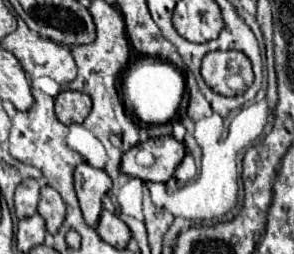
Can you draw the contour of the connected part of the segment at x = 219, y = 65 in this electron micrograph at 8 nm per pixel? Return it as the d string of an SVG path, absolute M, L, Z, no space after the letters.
M211 51L203 57L201 65L201 77L203 81L219 95L233 97L237 91L229 89L227 79L231 75L243 77L245 87L253 83L253 71L251 71L251 61L239 53L239 51Z

